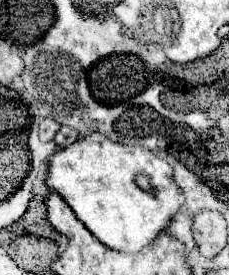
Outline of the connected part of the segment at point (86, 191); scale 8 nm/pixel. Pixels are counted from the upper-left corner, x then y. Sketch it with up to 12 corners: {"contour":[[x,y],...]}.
{"contour":[[79,136],[45,184],[97,240],[139,252],[185,200],[141,146]]}

